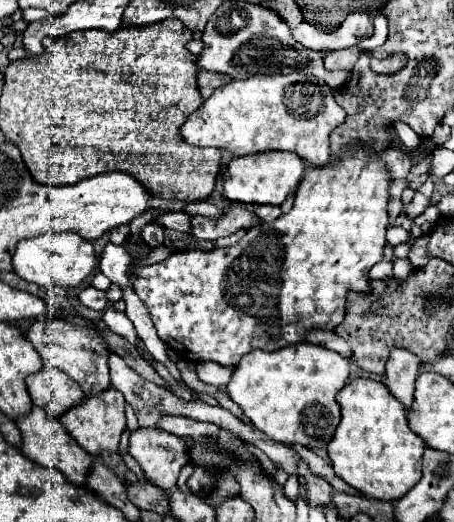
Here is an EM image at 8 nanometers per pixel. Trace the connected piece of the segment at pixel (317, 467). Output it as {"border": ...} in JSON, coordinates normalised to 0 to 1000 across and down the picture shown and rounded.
{"border":[[[643,851],[643,858],[676,885],[683,902],[718,921],[744,943],[758,943],[775,950],[797,952],[797,946],[760,925],[738,910],[733,897],[711,877],[703,875],[687,860],[661,851]]]}

